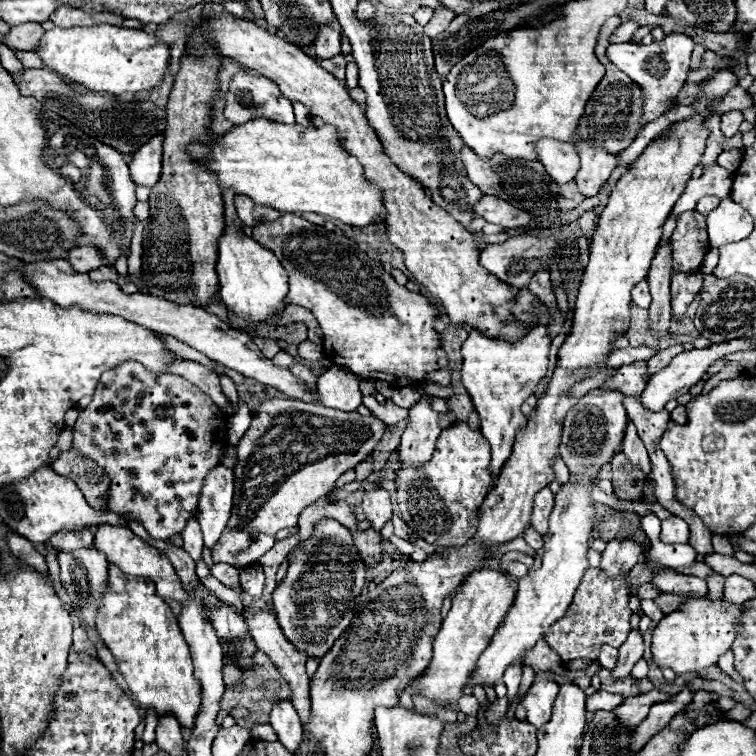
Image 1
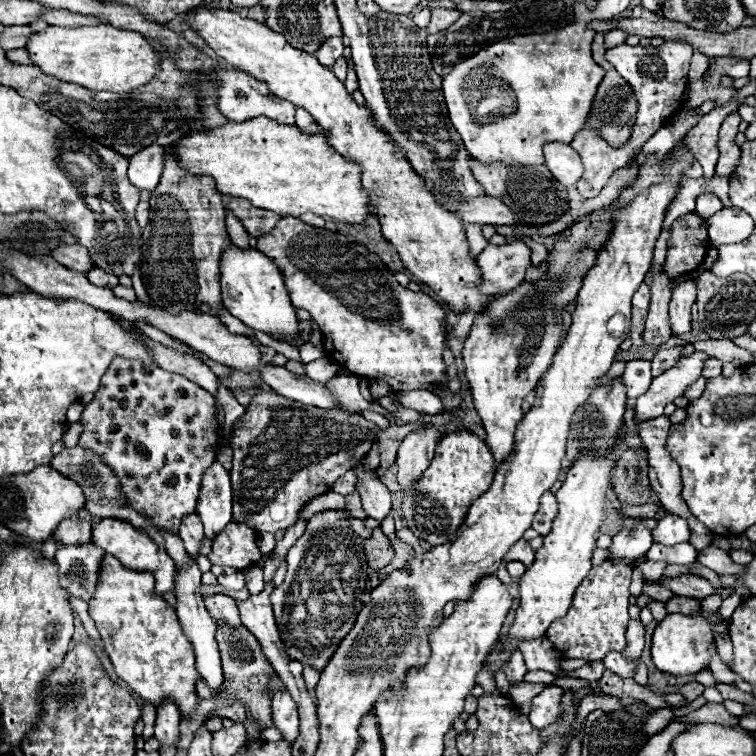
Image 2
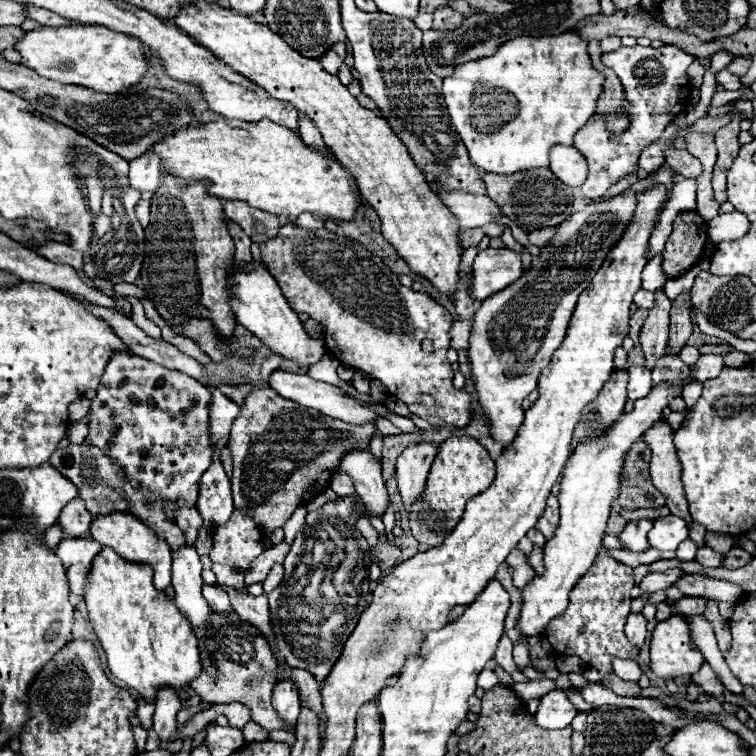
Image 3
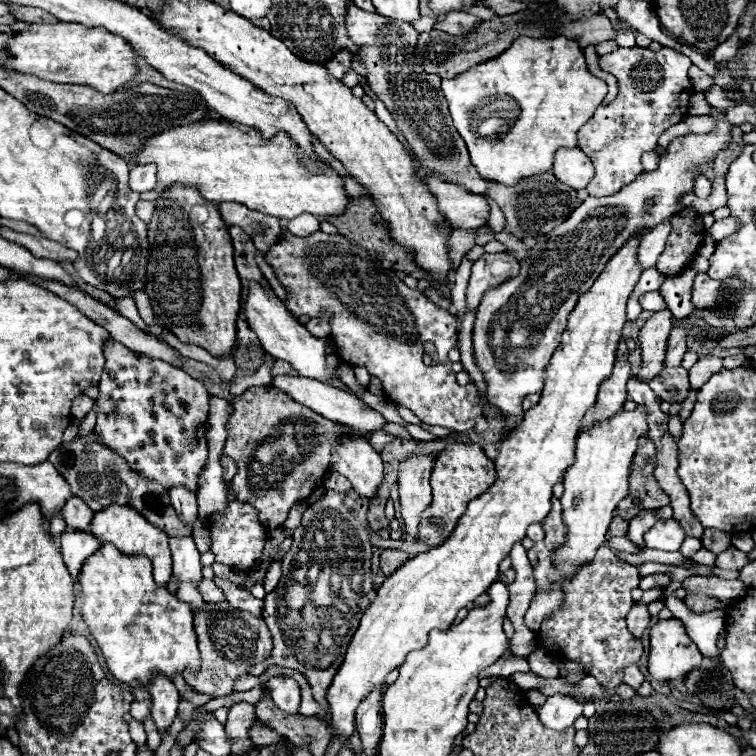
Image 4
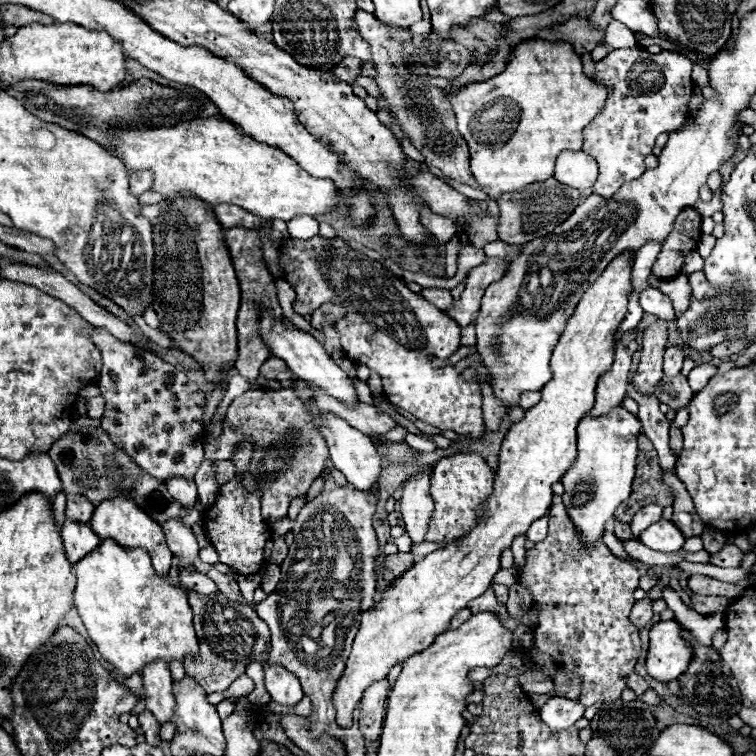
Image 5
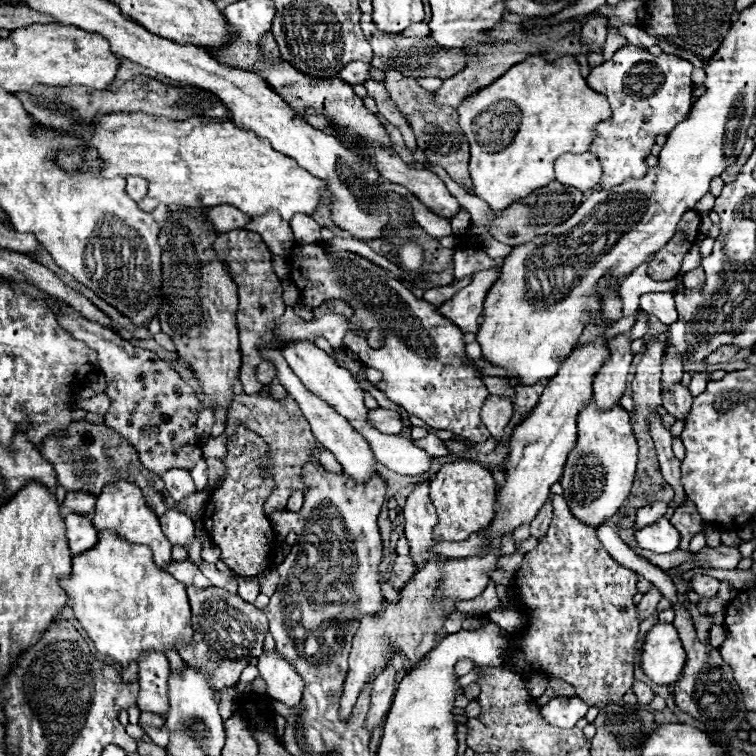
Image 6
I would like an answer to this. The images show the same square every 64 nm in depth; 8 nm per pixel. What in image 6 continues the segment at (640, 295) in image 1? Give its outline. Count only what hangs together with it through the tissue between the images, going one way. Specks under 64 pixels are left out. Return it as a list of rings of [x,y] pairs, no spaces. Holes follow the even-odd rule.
[[[648,292],[640,296],[640,310],[646,314],[654,314],[664,324],[676,322],[676,306],[670,292]]]

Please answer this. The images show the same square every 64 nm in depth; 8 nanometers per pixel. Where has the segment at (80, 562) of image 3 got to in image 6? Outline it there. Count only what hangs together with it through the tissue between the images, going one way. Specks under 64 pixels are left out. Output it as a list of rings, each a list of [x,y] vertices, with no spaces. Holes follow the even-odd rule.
[[[66,514],[66,538],[70,554],[80,554],[96,546],[98,532],[92,528],[92,518],[80,518],[78,514]]]

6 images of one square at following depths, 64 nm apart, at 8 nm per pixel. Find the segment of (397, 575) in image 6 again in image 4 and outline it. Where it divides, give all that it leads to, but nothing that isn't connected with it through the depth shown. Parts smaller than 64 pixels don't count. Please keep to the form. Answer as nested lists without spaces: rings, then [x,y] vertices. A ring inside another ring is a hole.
[[[384,548],[380,550],[380,570],[390,576],[394,570],[398,570],[410,556],[402,550],[394,550],[394,548]]]

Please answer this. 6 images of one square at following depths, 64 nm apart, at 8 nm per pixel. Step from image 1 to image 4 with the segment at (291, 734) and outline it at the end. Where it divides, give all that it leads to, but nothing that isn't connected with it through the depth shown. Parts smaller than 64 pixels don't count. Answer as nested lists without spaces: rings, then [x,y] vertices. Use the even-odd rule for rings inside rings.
[[[280,676],[280,678],[270,678],[266,682],[270,696],[276,704],[276,708],[280,708],[286,714],[298,714],[298,706],[300,706],[300,686],[296,680],[288,678],[288,676]]]

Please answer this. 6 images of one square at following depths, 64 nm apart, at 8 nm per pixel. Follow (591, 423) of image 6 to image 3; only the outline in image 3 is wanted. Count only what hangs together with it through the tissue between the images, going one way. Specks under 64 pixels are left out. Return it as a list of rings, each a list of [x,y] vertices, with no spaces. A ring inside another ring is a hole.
[[[688,366],[688,378],[678,382],[660,382],[656,384],[646,398],[636,400],[636,406],[630,414],[622,414],[614,426],[610,426],[600,440],[580,444],[570,456],[562,472],[562,490],[558,494],[560,502],[560,524],[554,536],[544,546],[544,572],[536,574],[524,586],[524,602],[518,618],[518,630],[526,636],[538,636],[544,632],[544,626],[568,608],[568,594],[576,582],[590,570],[598,550],[602,548],[604,528],[610,516],[610,506],[618,496],[620,488],[620,470],[624,456],[630,446],[656,422],[662,418],[662,410],[676,398],[686,384],[694,380],[694,366]]]

